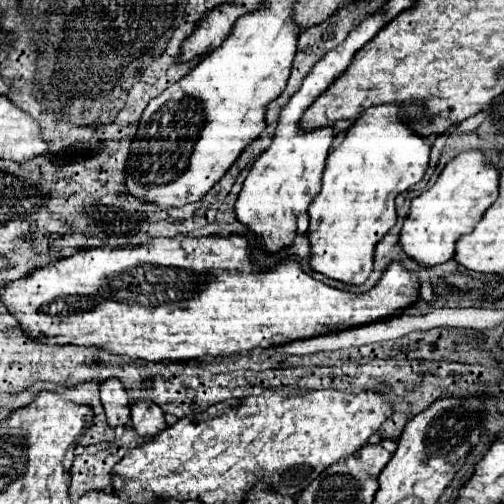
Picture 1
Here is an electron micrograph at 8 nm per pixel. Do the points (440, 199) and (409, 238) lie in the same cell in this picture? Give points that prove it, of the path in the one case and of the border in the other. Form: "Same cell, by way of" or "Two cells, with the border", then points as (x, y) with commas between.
Same cell, by way of (420, 230), (410, 239)

